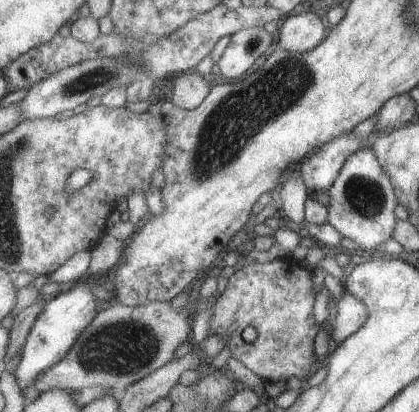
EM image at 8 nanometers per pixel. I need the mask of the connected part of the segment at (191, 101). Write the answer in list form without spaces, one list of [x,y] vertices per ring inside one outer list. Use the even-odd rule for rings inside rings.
[[[196,71],[175,76],[173,87],[171,99],[184,110],[200,107],[213,88],[210,77],[200,75]]]

